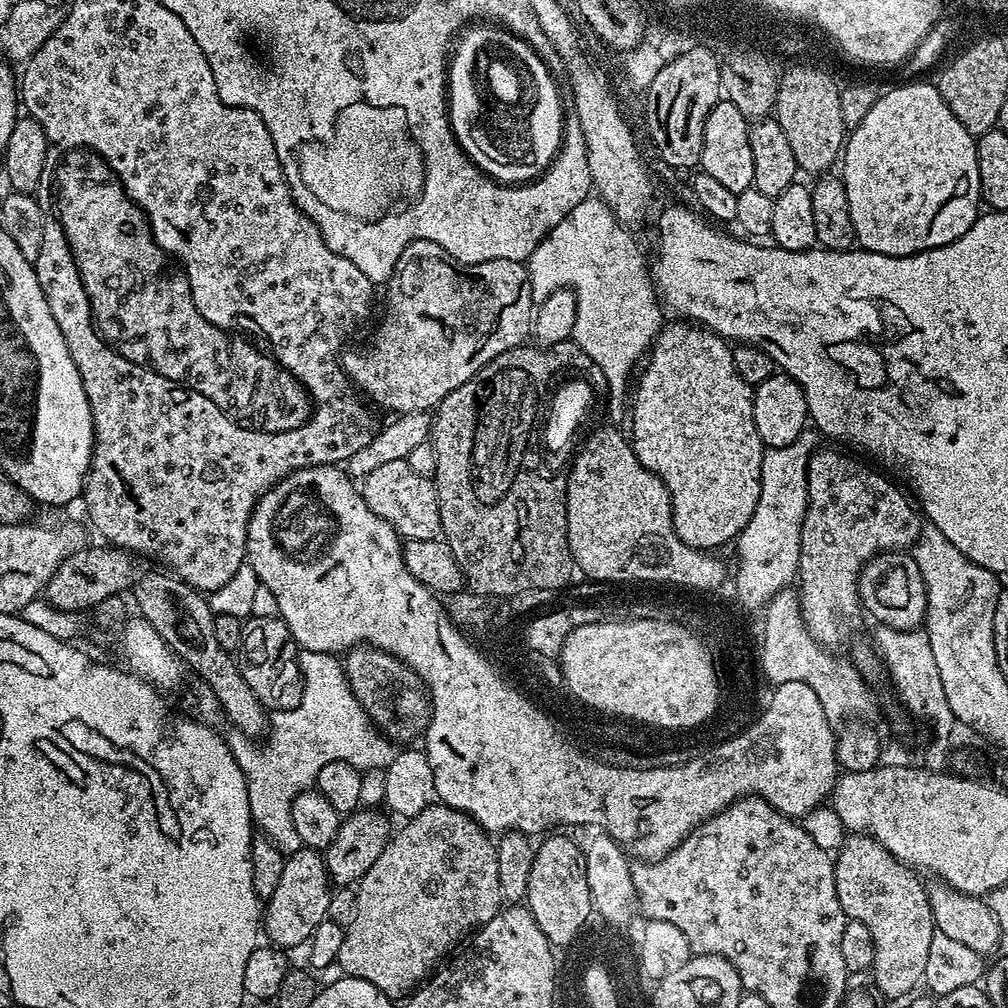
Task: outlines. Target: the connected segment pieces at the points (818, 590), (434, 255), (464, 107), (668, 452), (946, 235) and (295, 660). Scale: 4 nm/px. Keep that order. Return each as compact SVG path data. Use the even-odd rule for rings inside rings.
M817 450L812 454L808 509L801 528L798 595L809 634L826 649L836 650L848 636L847 620L862 612L860 572L864 565L879 552L915 545L922 520L913 501L899 490L887 475L876 480L872 472L848 464L843 451Z
M415 240L410 242L410 246L406 246L406 250L402 250L391 278L386 281L387 288L388 293L384 296L384 317L381 318L380 325L376 328L376 337L373 338L372 345L365 352L352 352L348 357L345 355L342 364L355 387L366 396L368 392L369 397L367 396L367 399L373 405L375 405L374 403L381 404L382 407L389 408L392 414L428 412L435 409L441 400L446 399L454 390L458 390L458 386L465 384L478 370L482 370L494 358L498 358L498 354L509 352L512 348L521 347L520 328L526 327L527 324L529 327L534 320L534 297L531 282L527 267L521 261L511 260L510 258L494 258L486 262L461 266L445 257L443 250L438 246L438 242L430 242L429 240Z
M488 22L469 27L459 37L448 65L448 110L452 132L460 149L489 176L500 182L528 182L539 177L559 152L566 112L563 107L554 110L552 104L550 110L518 110L504 98L474 98L472 84L492 84L496 74L508 74L494 70L490 72L492 66L488 62L496 66L496 60L490 60L488 52L496 44L512 48L514 54L524 60L534 55L534 60L546 62L525 40L506 28Z
M676 322L680 324L665 323L657 333L655 340L651 343L650 351L647 353L648 365L640 376L640 385L636 388L636 401L632 404L632 432L630 431L630 443L638 462L646 470L650 470L663 482L672 499L672 525L683 544L689 544L692 548L701 550L716 550L719 544L727 540L735 541L740 532L750 522L758 505L760 479L762 478L762 458L765 446L762 438L758 438L758 426L754 426L754 406L752 405L753 385L746 383L742 374L734 370L734 358L729 341L723 336L712 332L695 322Z
M900 84L892 88L888 93L877 95L874 106L870 106L866 118L858 122L858 126L847 133L846 143L842 149L842 164L844 160L844 172L842 179L846 186L846 202L850 202L850 222L854 222L854 234L856 244L865 252L877 252L887 256L913 256L919 252L925 252L938 246L946 246L954 242L954 238L962 238L970 226L974 226L976 217L981 215L982 201L980 199L980 179L978 178L978 158L976 157L976 141L954 118L950 106L942 98L939 87L932 84Z
M253 614L243 621L243 626L238 653L240 672L265 709L273 708L276 714L292 711L300 704L306 679L305 673L300 673L301 653L296 640L283 620L272 614Z

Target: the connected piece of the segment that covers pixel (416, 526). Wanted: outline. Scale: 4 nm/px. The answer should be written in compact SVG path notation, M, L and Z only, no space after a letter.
M407 460L386 462L378 466L378 470L370 470L370 474L362 480L362 495L366 506L370 506L374 514L378 514L387 524L391 524L397 536L405 541L434 540L441 535L436 485L429 477L414 474Z

